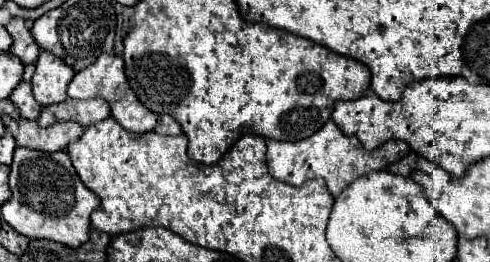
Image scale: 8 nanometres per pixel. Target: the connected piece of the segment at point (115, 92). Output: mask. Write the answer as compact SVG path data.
M102 53L90 67L78 71L68 85L68 97L72 97L72 99L92 99L92 97L106 99L112 109L112 117L130 133L148 133L148 131L154 131L154 127L160 123L160 115L154 115L136 99L134 91L130 89L128 81L126 81L126 75L124 75L124 61L118 55Z

